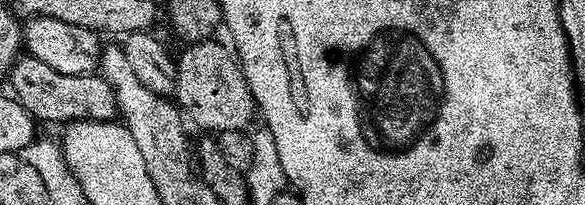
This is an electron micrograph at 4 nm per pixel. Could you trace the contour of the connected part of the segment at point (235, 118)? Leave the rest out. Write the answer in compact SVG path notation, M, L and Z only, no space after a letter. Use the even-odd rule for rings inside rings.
M209 39L200 44L187 44L184 52L177 56L174 99L192 125L208 128L212 134L237 132L246 129L254 116L256 119L255 99L232 49L215 43Z

